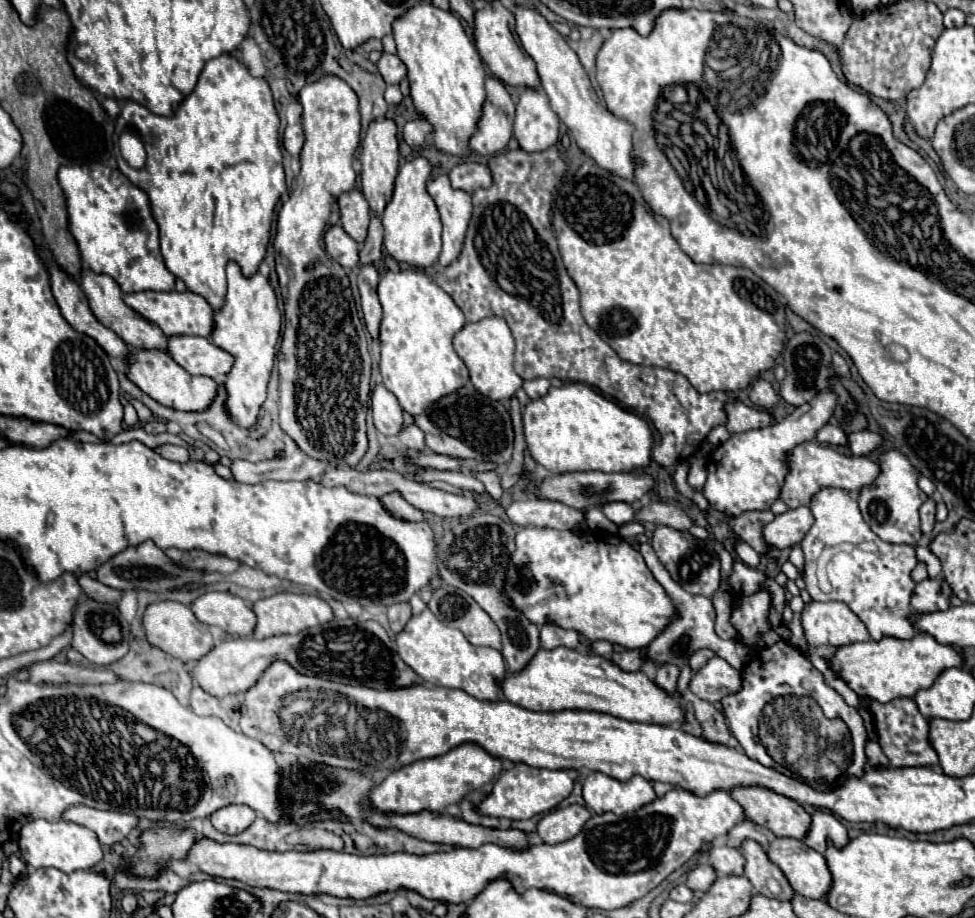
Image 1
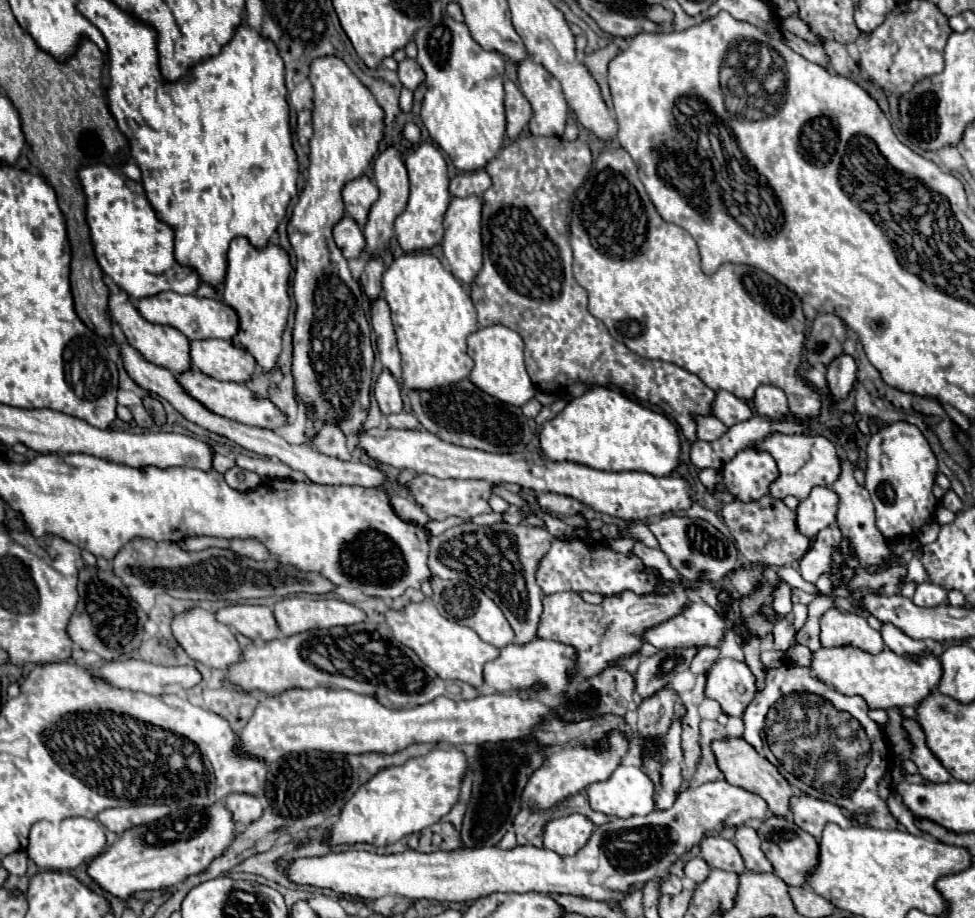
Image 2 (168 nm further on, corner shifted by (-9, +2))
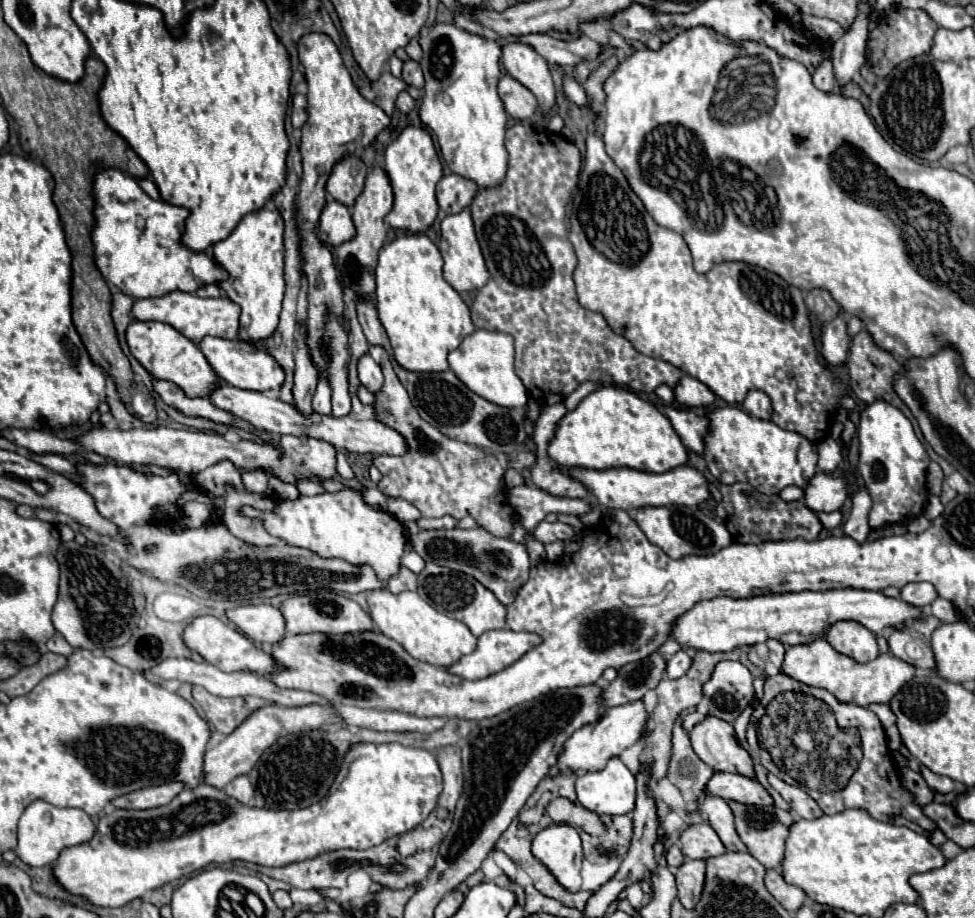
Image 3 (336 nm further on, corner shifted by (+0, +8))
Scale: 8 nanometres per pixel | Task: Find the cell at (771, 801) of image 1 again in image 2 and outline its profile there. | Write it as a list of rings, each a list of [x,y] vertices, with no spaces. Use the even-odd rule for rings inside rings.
[[[726,738],[726,740],[716,740],[712,744],[712,750],[716,754],[718,760],[718,768],[724,772],[726,782],[746,788],[758,796],[764,798],[764,802],[768,804],[768,810],[774,816],[782,816],[786,818],[790,814],[790,796],[796,796],[794,788],[790,786],[790,782],[778,772],[778,768],[774,764],[770,764],[764,756],[760,756],[744,738]]]

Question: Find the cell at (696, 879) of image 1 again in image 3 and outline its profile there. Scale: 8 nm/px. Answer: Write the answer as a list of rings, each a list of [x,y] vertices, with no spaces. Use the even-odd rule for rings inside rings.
[[[673,844],[667,852],[665,852],[665,858],[667,858],[667,866],[669,868],[679,868],[683,864],[683,854],[681,854],[681,848],[677,844]]]

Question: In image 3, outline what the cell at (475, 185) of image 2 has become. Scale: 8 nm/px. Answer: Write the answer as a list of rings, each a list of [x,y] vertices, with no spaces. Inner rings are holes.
[[[457,174],[443,176],[437,184],[437,204],[443,214],[459,214],[471,204],[477,194],[477,186]]]

